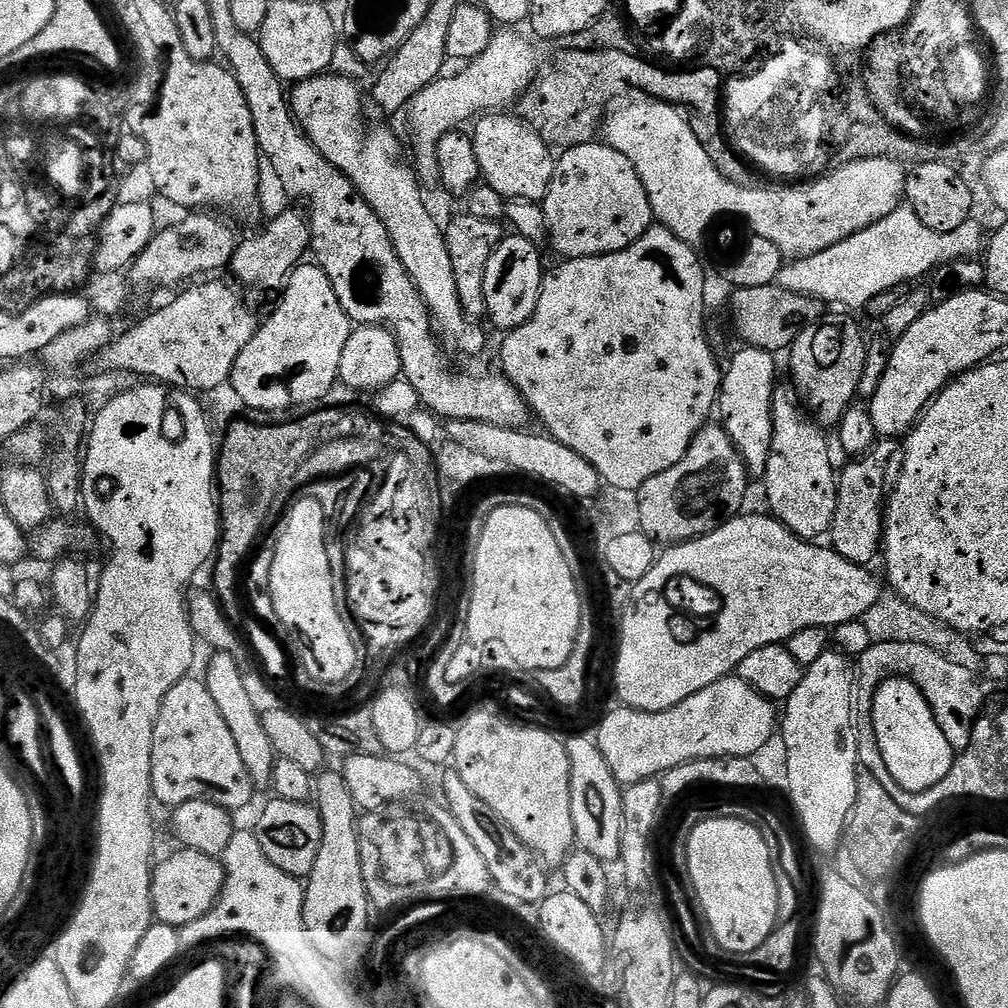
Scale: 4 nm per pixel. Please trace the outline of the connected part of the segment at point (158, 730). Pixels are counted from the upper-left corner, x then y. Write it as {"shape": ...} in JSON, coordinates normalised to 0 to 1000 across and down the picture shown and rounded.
{"shape":[[[190,674],[177,676],[169,685],[169,688],[165,688],[157,704],[157,716],[153,720],[151,733],[151,788],[154,797],[174,800],[189,794],[203,794],[227,804],[242,802],[249,796],[252,785],[248,768],[244,768],[244,759],[236,748],[236,739],[232,737],[216,699],[213,698],[212,692],[208,692],[205,678],[201,674]]]}

